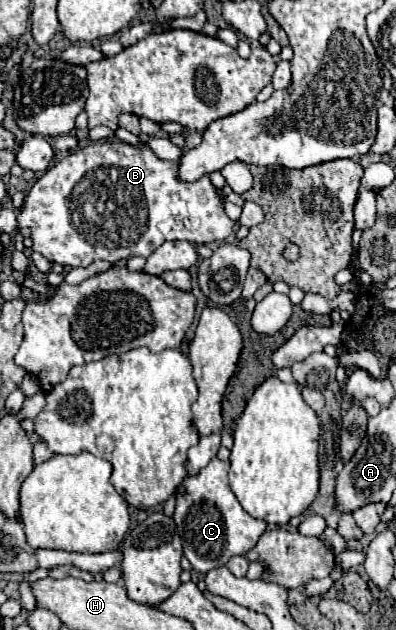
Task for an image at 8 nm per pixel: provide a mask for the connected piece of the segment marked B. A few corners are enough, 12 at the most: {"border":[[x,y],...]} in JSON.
{"border":[[114,137],[58,159],[18,229],[62,267],[222,243],[210,177]]}

